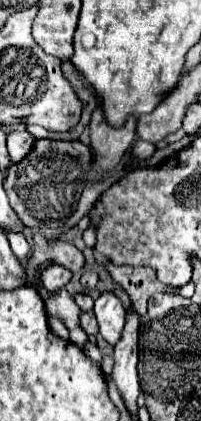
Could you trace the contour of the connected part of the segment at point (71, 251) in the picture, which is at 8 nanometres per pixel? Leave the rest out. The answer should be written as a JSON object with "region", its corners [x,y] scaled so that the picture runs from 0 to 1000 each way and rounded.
{"region":[[[169,558],[169,601],[139,610],[139,620],[119,620],[119,639],[179,639],[189,625],[229,620],[229,615],[269,615],[269,625],[348,639],[358,648],[378,644],[408,644],[418,634],[418,606],[408,596],[388,596],[358,577],[328,577],[328,572],[259,572],[259,577],[229,577],[239,568],[209,563],[209,558]]]}

